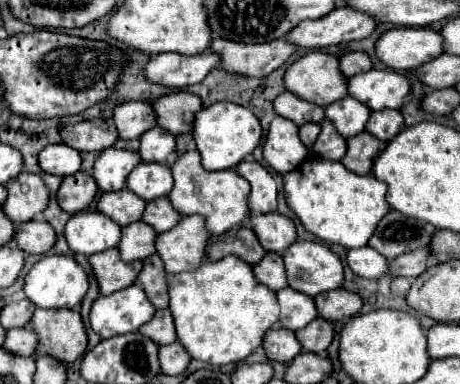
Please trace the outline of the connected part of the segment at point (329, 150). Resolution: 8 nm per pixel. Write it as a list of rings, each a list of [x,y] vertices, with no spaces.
[[[327,119],[323,121],[323,129],[315,141],[315,145],[311,147],[311,153],[315,153],[321,159],[329,159],[329,161],[339,161],[345,155],[345,139],[335,131],[335,127],[331,127],[331,123],[327,123]]]

